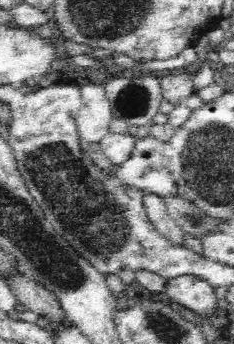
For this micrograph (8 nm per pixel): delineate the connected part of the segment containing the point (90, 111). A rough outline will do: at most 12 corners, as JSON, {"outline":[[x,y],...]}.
{"outline":[[80,83],[81,142],[99,143],[113,118],[103,84]]}

